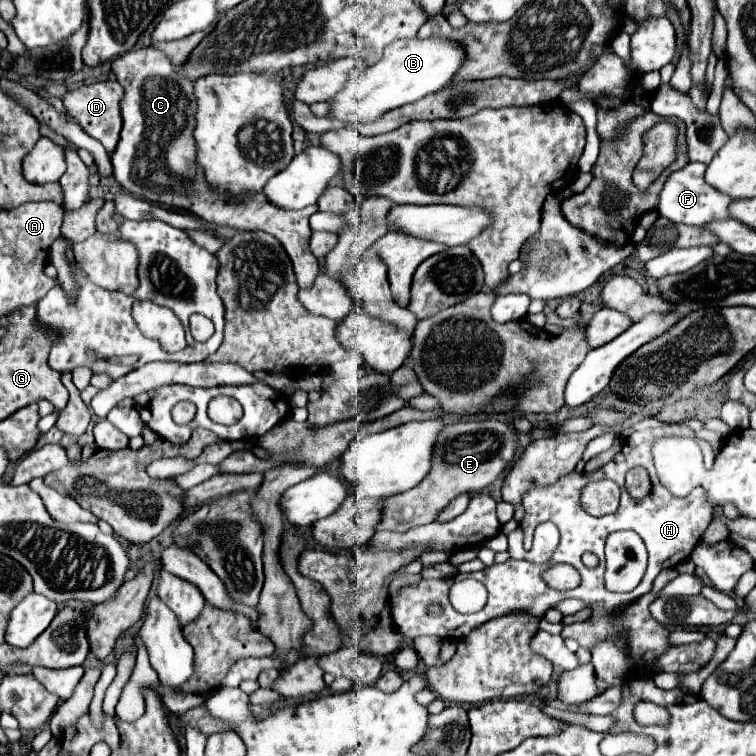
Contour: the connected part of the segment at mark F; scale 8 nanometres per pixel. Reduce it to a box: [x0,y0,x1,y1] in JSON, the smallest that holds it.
[657,162,731,226]

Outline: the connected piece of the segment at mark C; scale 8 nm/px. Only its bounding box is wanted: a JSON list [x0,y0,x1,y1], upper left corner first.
[111,46,319,288]

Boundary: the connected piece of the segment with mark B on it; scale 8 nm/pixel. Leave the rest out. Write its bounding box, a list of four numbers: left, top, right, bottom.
[329,38,465,124]

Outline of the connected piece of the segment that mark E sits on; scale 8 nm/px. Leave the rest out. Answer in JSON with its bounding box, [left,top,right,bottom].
[375,420,517,532]

